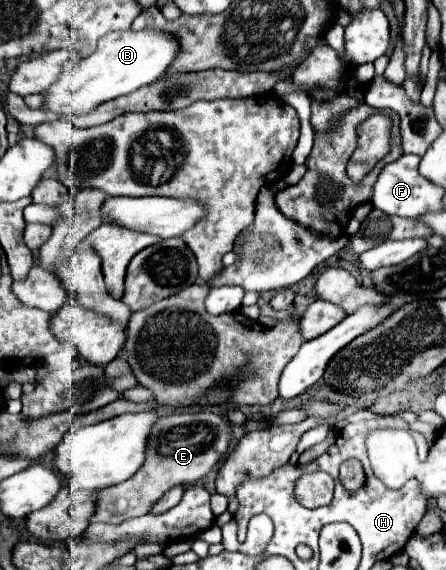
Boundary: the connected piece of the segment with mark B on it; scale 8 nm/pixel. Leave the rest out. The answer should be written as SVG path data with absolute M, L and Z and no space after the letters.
M127 30L111 32L99 40L97 50L81 60L65 64L57 84L51 84L43 94L43 110L63 116L83 116L99 104L125 96L141 86L157 82L179 52L177 40L165 30Z

